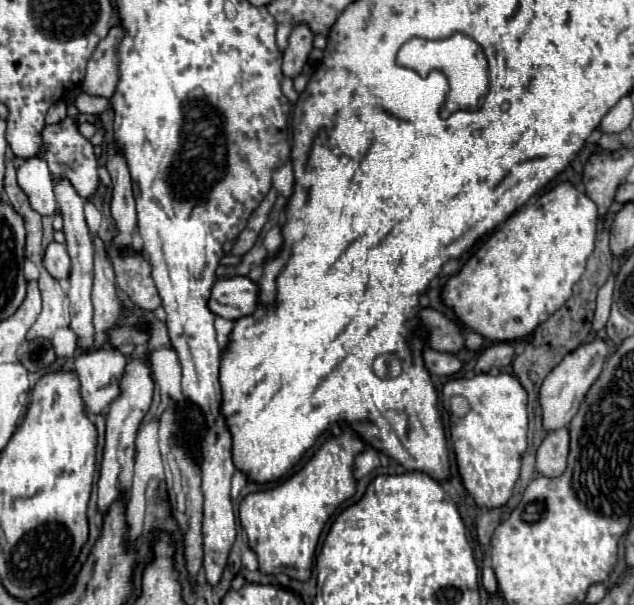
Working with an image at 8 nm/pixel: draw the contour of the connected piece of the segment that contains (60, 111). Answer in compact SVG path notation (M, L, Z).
M60 100L60 102L56 102L56 104L48 110L48 114L46 114L46 124L56 124L56 122L64 120L64 116L68 116L68 108L66 108L66 102Z

